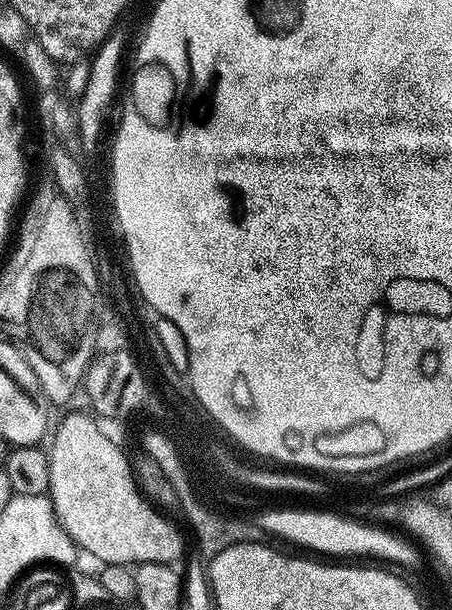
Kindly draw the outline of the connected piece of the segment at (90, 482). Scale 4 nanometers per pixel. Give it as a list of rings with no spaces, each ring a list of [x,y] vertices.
[[[90,413],[67,414],[59,427],[50,435],[49,445],[49,497],[63,531],[75,541],[76,547],[92,554],[99,564],[131,566],[141,562],[178,563],[183,554],[183,538],[166,522],[164,515],[143,497],[135,485],[132,463],[121,452],[120,444],[100,433]]]

